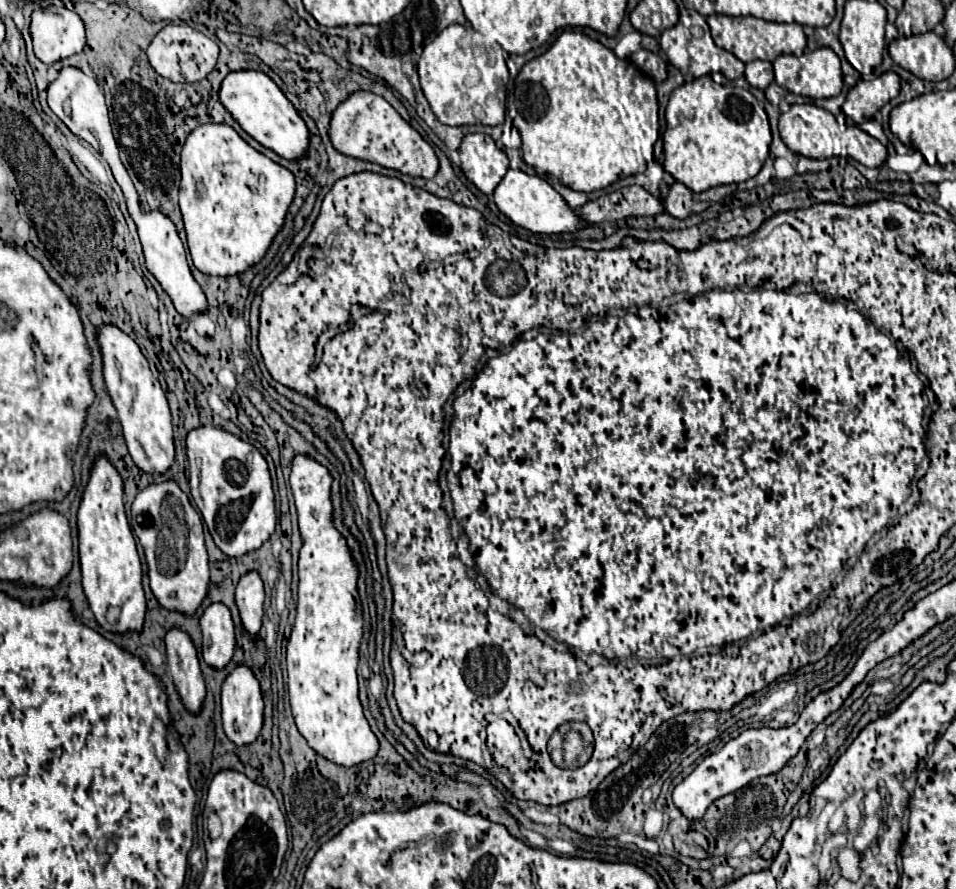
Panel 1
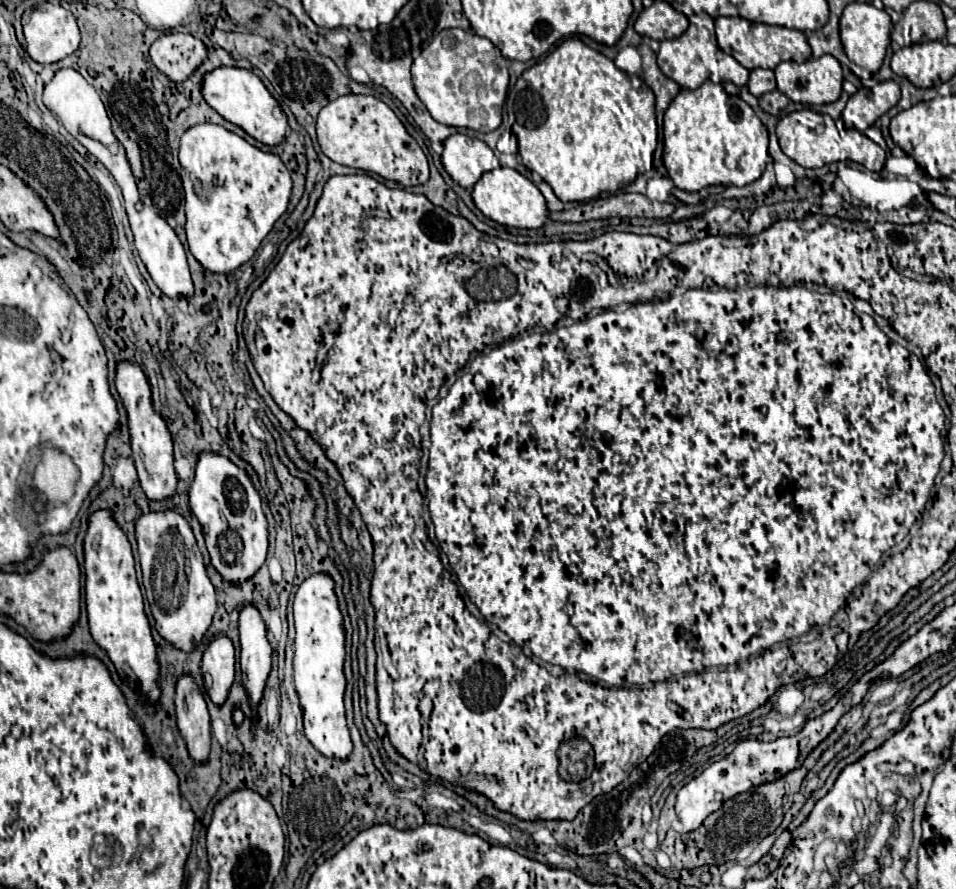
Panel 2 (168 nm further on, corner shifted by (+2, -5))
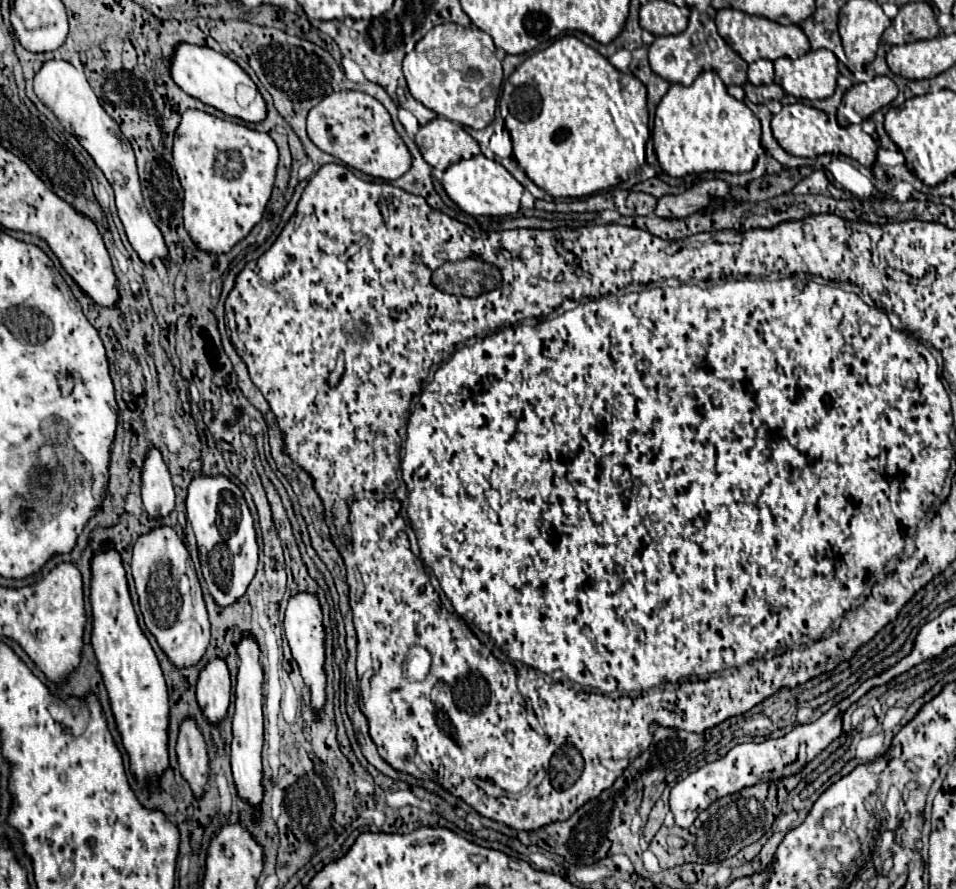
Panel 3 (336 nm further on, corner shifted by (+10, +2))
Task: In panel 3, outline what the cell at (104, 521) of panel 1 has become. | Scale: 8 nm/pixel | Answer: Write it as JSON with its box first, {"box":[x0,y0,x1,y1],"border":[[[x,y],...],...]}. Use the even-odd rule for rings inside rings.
{"box":[89,541,169,783],"border":[[[105,541],[103,547],[91,557],[89,599],[93,613],[91,645],[99,661],[103,683],[109,691],[111,709],[117,719],[117,729],[131,757],[131,771],[141,783],[145,779],[157,779],[169,765],[167,759],[169,697],[157,655],[137,623],[121,555],[111,541]]]}

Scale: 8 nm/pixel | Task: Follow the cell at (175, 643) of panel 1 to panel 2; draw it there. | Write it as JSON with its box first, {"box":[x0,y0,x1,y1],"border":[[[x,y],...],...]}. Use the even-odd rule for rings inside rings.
{"box":[177,676,211,764],"border":[[[181,676],[177,680],[177,726],[181,738],[187,744],[189,756],[197,764],[205,764],[211,750],[211,722],[207,704],[197,688],[197,684],[189,676]]]}

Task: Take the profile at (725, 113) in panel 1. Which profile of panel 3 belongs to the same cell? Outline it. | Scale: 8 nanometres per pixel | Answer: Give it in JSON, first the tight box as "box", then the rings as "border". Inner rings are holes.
{"box":[653,71,761,177],"border":[[[715,71],[701,73],[693,85],[669,87],[655,111],[653,145],[659,165],[671,177],[705,171],[745,173],[751,171],[761,149],[761,123],[751,109],[731,97]]]}

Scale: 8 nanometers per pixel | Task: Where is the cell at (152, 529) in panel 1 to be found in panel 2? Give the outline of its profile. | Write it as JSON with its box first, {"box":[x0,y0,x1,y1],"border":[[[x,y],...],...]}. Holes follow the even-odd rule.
{"box":[135,510,217,650],"border":[[[173,510],[145,512],[135,526],[139,558],[143,570],[145,596],[155,618],[155,628],[163,640],[177,650],[195,650],[207,634],[213,614],[217,610],[215,588],[205,574],[203,558],[199,554],[191,526]]]}

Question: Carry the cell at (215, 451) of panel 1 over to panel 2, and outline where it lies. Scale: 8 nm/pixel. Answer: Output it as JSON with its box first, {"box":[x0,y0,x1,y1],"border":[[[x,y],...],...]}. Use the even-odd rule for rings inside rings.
{"box":[189,452,267,586],"border":[[[203,452],[199,454],[195,480],[189,490],[189,506],[203,528],[211,564],[221,578],[231,586],[253,578],[267,556],[267,520],[249,476],[229,458]]]}

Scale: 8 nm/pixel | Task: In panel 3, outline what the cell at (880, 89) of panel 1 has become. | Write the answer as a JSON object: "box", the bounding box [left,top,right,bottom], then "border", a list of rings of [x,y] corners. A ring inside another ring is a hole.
{"box":[837,75,897,125],"border":[[[879,75],[867,83],[857,83],[843,95],[837,120],[842,125],[860,124],[877,109],[889,105],[895,97],[897,85],[885,75]]]}

